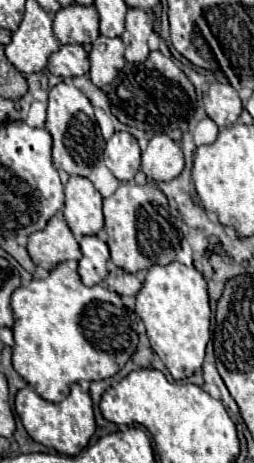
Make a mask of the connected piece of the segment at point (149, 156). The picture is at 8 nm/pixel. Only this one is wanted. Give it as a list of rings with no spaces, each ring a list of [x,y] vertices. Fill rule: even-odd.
[[[167,134],[153,136],[141,156],[141,170],[147,174],[147,178],[153,178],[155,182],[169,182],[177,178],[183,168],[185,160],[179,144]]]

